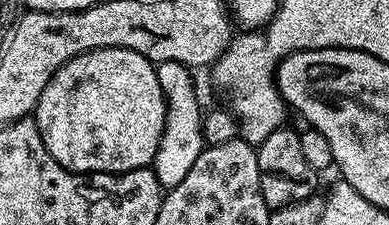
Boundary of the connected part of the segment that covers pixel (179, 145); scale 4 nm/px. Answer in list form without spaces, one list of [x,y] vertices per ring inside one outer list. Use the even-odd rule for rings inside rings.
[[[163,61],[156,64],[159,77],[159,89],[163,89],[165,98],[165,135],[161,139],[161,147],[152,161],[155,177],[159,177],[159,185],[168,189],[179,185],[187,173],[191,173],[191,165],[195,165],[199,150],[199,128],[203,123],[203,106],[197,100],[197,87],[193,84],[194,72],[179,61]]]

